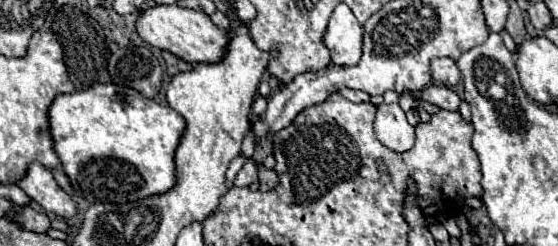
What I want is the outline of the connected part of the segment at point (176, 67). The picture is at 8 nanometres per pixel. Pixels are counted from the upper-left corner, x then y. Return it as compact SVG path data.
M163 51L163 59L165 59L165 63L167 63L167 71L169 71L169 75L177 75L177 73L181 73L181 71L189 71L189 69L193 69L191 63L187 63L187 61L175 57L175 55L169 53L169 51Z

